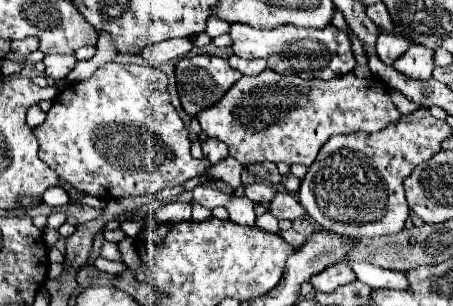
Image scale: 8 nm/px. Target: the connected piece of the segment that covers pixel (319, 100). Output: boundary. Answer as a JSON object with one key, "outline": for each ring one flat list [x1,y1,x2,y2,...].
{"outline":[[269,68,257,76,241,76,229,92,211,108,197,112,195,118,201,122,201,128,211,136,229,146,229,154,237,158,243,166,255,162,287,162,287,164,305,164,311,166,319,148,333,134,353,134,353,132,377,132,387,124,401,118,399,110,391,102,389,90,383,82,375,78,357,78,353,72,347,76,335,76,333,80,301,80,289,74,277,74]]}

